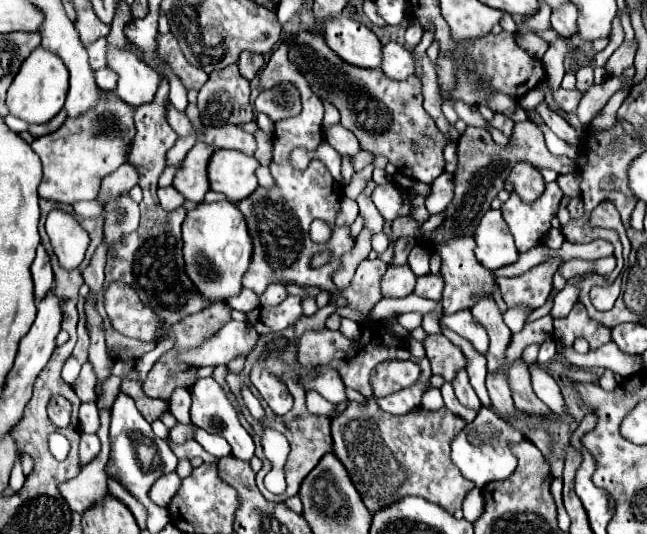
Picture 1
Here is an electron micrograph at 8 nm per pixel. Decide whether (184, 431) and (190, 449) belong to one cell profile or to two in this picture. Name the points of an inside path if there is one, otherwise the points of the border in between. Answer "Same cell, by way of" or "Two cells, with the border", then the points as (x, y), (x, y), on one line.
Two cells, with the border (168, 438), (172, 443), (178, 446), (183, 445), (187, 440), (192, 439)

